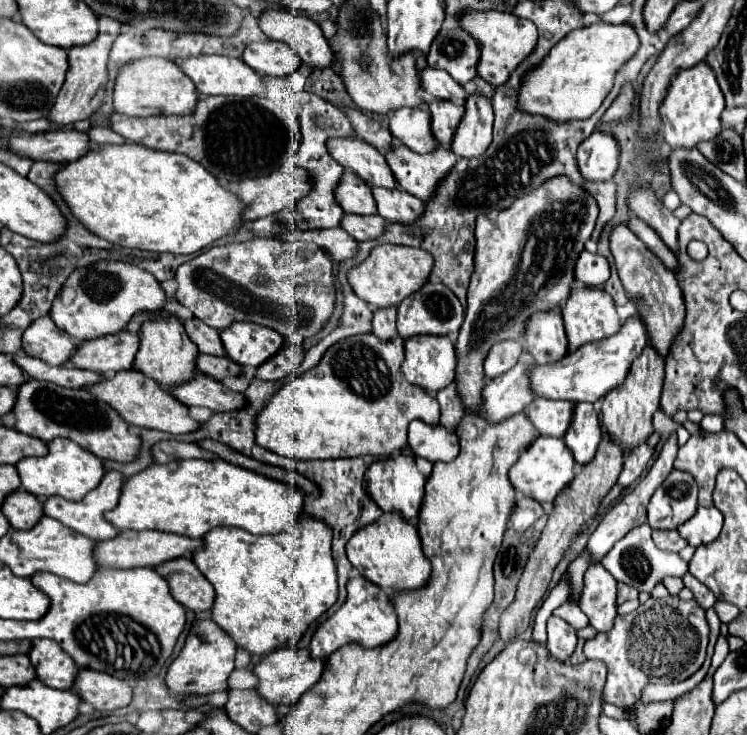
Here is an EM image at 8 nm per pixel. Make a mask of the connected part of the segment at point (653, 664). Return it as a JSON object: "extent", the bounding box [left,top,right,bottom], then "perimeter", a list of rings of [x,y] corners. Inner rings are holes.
{"extent":[585,596,709,708],"perimeter":[[[679,596],[649,598],[637,610],[617,616],[609,632],[597,634],[585,642],[585,656],[607,664],[607,684],[603,700],[621,708],[629,708],[641,700],[645,684],[655,678],[669,678],[681,682],[693,676],[703,660],[709,642],[709,624],[705,610],[695,600],[681,600]]]}

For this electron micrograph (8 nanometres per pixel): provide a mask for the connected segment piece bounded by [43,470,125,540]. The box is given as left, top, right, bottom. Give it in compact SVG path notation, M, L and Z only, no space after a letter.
M111 470L111 472L105 474L105 478L101 480L101 484L99 484L95 490L91 490L83 500L79 500L79 502L69 502L69 500L61 500L59 496L51 496L51 498L47 498L45 504L43 504L43 512L45 512L45 516L59 520L61 524L73 528L75 532L79 532L79 534L83 534L83 536L87 536L87 538L93 538L93 540L111 540L113 536L119 534L119 530L113 528L113 526L105 520L103 514L109 512L109 510L113 510L115 504L119 502L123 482L125 482L123 474Z

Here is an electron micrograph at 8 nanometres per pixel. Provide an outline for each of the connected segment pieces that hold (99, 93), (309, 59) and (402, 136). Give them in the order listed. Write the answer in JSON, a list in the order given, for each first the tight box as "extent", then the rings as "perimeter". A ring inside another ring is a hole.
[{"extent":[47,16,123,126],"perimeter":[[[103,16],[103,18],[99,18],[99,36],[95,38],[93,44],[69,48],[67,80],[65,80],[53,108],[47,114],[49,122],[53,122],[57,126],[69,126],[77,120],[87,120],[95,112],[95,108],[99,108],[103,94],[105,94],[105,84],[107,84],[107,56],[113,46],[113,40],[117,38],[121,28],[123,28],[121,22]]]},{"extent":[259,10,335,70],"perimeter":[[[269,10],[259,18],[259,26],[267,38],[285,42],[299,56],[301,62],[325,70],[335,62],[335,54],[321,28],[307,16],[295,16],[289,10]]]},{"extent":[389,108,439,154],"perimeter":[[[421,108],[395,110],[389,118],[389,130],[397,142],[413,152],[429,154],[439,148],[439,142],[431,132],[431,116],[427,108],[425,112]]]}]

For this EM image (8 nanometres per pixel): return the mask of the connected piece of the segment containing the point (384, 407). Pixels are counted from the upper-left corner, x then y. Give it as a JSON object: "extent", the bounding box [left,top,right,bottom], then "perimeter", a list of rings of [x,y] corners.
{"extent":[257,334,439,460],"perimeter":[[[363,334],[363,336],[351,336],[351,338],[345,338],[337,344],[333,344],[323,360],[319,362],[317,368],[305,372],[303,376],[297,376],[291,384],[283,386],[273,398],[271,402],[263,408],[263,412],[259,414],[257,418],[257,444],[267,448],[267,450],[273,450],[275,454],[281,454],[281,456],[287,456],[287,458],[293,458],[293,460],[327,460],[327,458],[353,458],[353,456],[391,456],[393,452],[397,450],[403,450],[407,446],[407,426],[411,420],[423,420],[425,424],[439,424],[439,404],[433,396],[429,396],[425,390],[417,388],[417,386],[411,386],[403,376],[401,376],[401,360],[403,360],[403,340],[397,336],[395,340],[389,340],[389,342],[383,342],[383,340],[377,340],[377,336],[373,334]]]}

